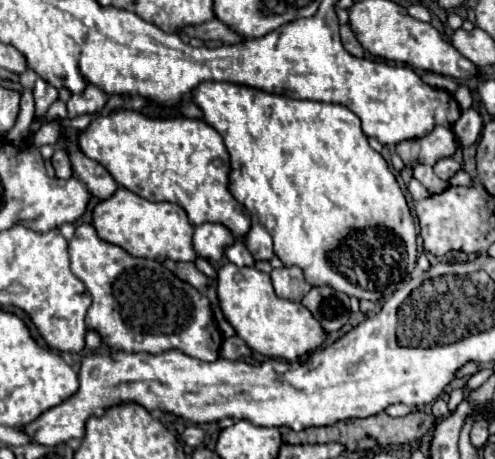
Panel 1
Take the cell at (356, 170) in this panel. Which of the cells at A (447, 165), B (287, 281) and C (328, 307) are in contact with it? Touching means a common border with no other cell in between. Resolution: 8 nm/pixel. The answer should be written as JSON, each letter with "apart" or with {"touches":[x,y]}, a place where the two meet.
{"A":"apart","B":{"touches":[303,273]},"C":{"touches":[333,289]}}

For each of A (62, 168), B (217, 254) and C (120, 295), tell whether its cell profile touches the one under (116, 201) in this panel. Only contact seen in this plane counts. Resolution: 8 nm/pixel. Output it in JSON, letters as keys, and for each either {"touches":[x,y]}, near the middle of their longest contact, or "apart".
{"A":"apart","B":{"touches":[192,243]},"C":{"touches":[122,247]}}

